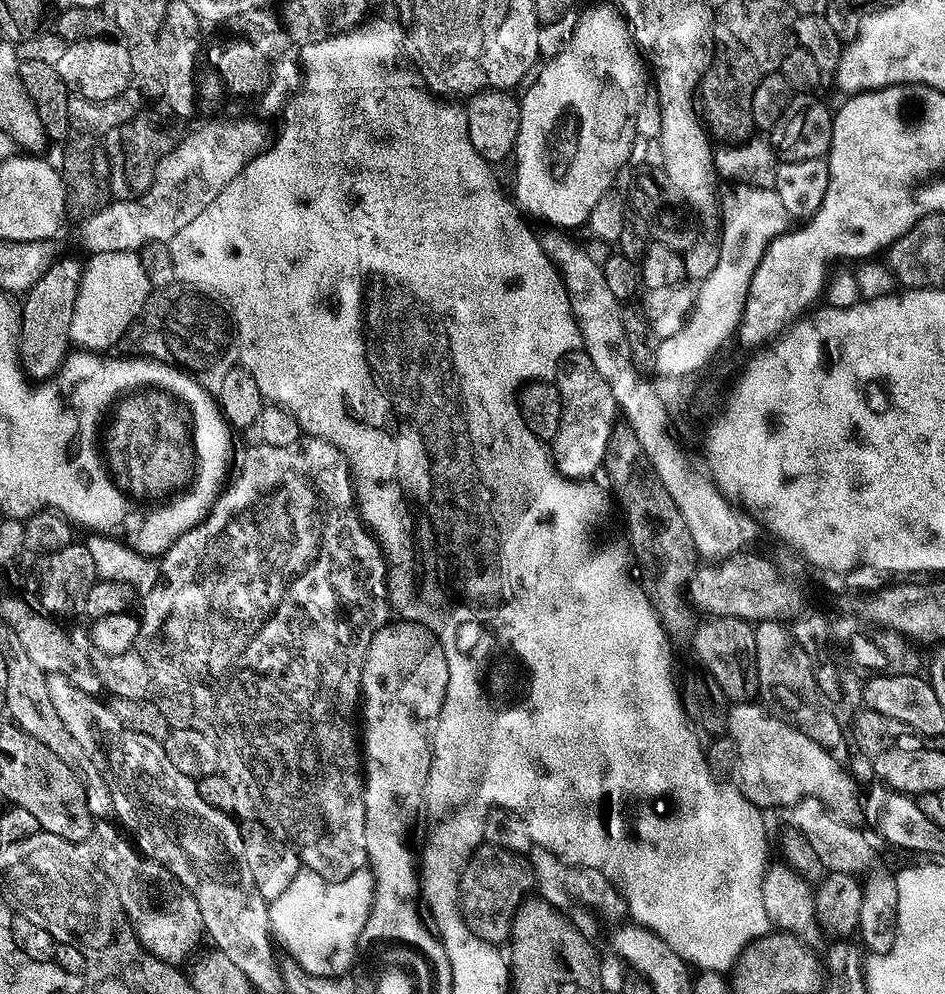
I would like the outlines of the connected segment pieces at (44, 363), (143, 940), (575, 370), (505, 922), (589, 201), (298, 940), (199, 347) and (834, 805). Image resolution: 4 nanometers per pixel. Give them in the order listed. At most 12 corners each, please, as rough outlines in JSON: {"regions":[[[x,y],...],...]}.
{"regions":[[[57,259],[18,308],[18,351],[46,378],[70,350],[81,261]],[[115,823],[94,855],[140,946],[183,965],[204,932],[198,902]],[[582,350],[561,356],[550,442],[569,480],[600,468],[616,399]],[[481,843],[460,874],[466,926],[500,946],[533,891],[527,855]],[[581,14],[519,97],[514,200],[583,229],[632,156],[646,64]],[[302,870],[268,923],[304,972],[353,967],[374,878]],[[183,282],[148,293],[122,341],[209,390],[237,367],[229,309]],[[759,703],[732,704],[738,784],[763,810],[814,798],[856,822],[860,792]]]}

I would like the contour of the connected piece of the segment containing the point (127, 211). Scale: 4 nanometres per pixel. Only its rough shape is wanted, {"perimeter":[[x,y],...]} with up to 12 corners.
{"perimeter":[[216,120],[169,147],[138,199],[79,221],[97,256],[194,222],[265,151],[260,120]]}

